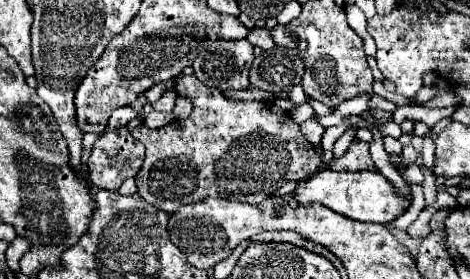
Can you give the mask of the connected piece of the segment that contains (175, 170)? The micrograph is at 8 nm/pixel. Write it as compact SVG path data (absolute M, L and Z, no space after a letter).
M181 75L176 82L178 94L193 103L193 114L187 120L173 120L163 128L153 130L141 124L131 132L133 138L141 140L147 148L147 158L135 176L139 194L167 214L173 214L185 204L205 200L207 196L259 204L285 182L299 182L325 168L337 172L377 172L367 142L353 140L343 156L325 164L323 156L305 140L289 112L265 102L231 100L219 92L219 88L197 88L205 84L195 75Z

